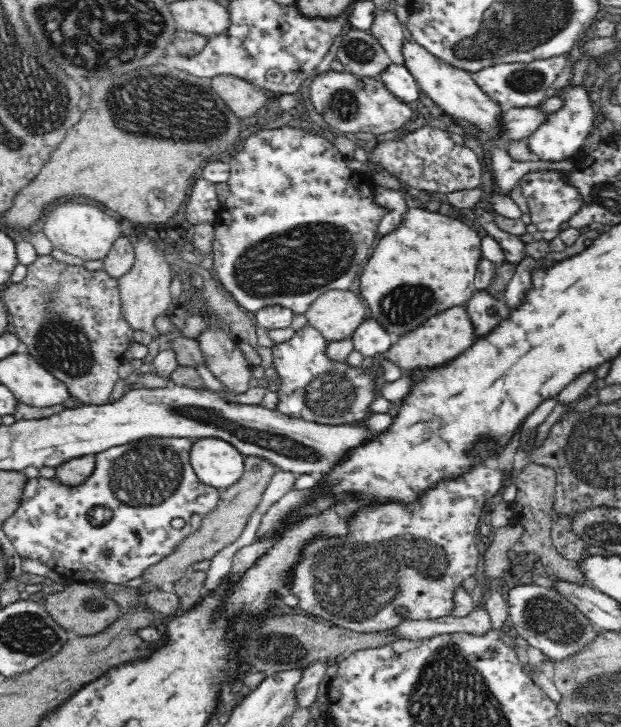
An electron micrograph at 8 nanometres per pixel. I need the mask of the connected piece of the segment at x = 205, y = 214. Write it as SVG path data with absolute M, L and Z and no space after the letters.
M200 176L194 180L194 186L190 189L184 213L185 220L188 222L187 226L192 227L202 222L214 224L221 208L214 183Z

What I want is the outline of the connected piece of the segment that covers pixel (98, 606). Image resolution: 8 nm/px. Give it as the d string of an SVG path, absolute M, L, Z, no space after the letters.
M84 581L83 583L67 583L62 592L52 592L41 595L39 601L48 611L48 614L64 630L76 637L92 636L102 632L109 627L122 614L123 609L117 602L108 596L103 596L101 590L97 589L93 582Z

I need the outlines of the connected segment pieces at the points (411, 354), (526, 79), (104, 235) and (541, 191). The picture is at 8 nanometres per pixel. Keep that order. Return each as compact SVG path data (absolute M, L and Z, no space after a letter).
M462 306L450 308L442 314L436 314L434 318L430 318L428 322L424 322L416 330L395 338L393 346L375 358L389 360L392 365L396 365L398 369L406 372L434 369L446 365L476 342L476 333L472 332L470 324L472 322L468 320L466 310Z
M565 55L532 61L529 63L511 62L498 63L494 66L482 67L482 70L473 72L472 77L480 89L490 95L503 110L522 107L539 107L551 96L555 96L556 89L552 83L562 69L568 65Z
M69 200L49 212L42 233L48 237L52 248L59 248L68 254L74 254L84 261L103 260L112 250L116 238L120 238L123 234L120 224L120 220L115 220L96 206Z
M561 170L534 171L525 174L518 182L520 191L526 197L531 223L536 226L538 236L551 241L559 236L562 222L569 221L583 203L581 194L567 181L567 172Z

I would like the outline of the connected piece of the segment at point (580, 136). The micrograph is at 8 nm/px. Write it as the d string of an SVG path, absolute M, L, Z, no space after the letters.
M586 84L570 87L560 96L564 98L565 104L550 114L546 122L528 137L528 146L531 152L544 162L560 162L566 158L578 157L584 141L593 130L594 111L588 96L588 86Z

